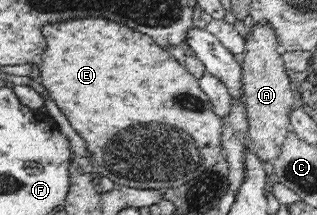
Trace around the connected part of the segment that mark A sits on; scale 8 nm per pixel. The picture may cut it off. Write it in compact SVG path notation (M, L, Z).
M268 22L255 23L246 38L242 66L243 103L248 116L248 148L262 162L274 161L281 154L282 144L290 134L288 114L292 96L290 87L292 81L276 39L276 31Z

